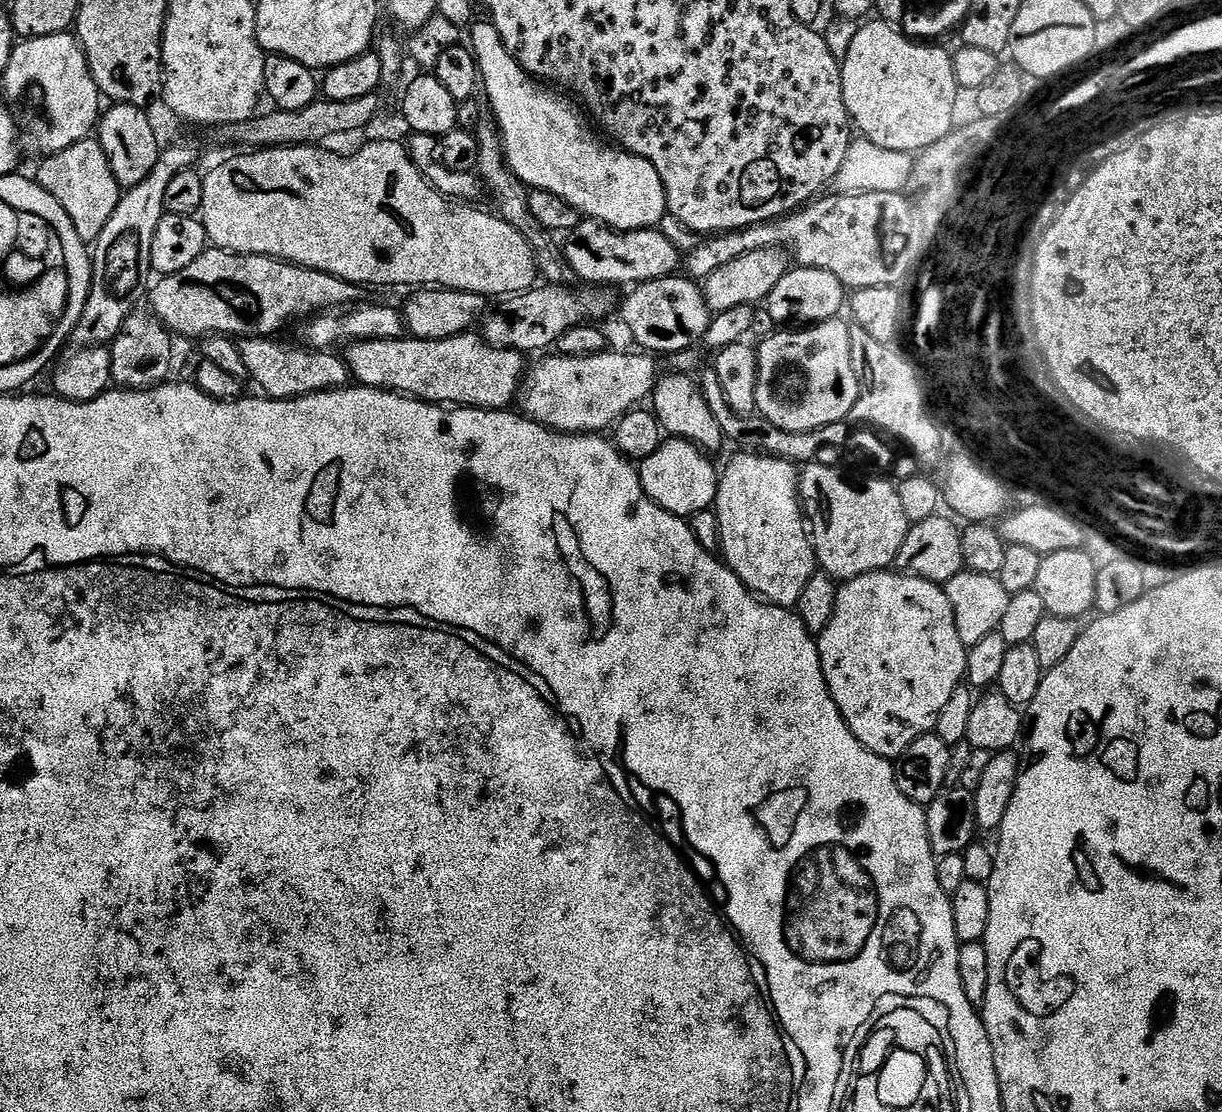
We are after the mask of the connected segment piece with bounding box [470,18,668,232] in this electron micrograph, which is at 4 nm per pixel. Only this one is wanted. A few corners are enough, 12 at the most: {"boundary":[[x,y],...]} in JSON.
{"boundary":[[491,19],[470,47],[511,172],[620,232],[668,211],[658,170],[599,140]]}

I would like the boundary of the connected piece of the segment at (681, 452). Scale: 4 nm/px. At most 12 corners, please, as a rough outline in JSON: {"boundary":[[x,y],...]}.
{"boundary":[[668,438],[639,461],[644,492],[681,518],[716,502],[718,468]]}

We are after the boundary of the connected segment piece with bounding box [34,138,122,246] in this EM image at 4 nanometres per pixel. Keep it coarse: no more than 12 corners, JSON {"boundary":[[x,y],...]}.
{"boundary":[[99,139],[43,157],[34,173],[95,245],[120,183]]}

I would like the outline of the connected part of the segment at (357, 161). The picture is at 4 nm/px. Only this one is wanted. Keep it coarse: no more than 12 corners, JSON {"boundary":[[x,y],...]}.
{"boundary":[[261,148],[204,176],[209,241],[364,284],[507,298],[518,230],[408,149]]}

